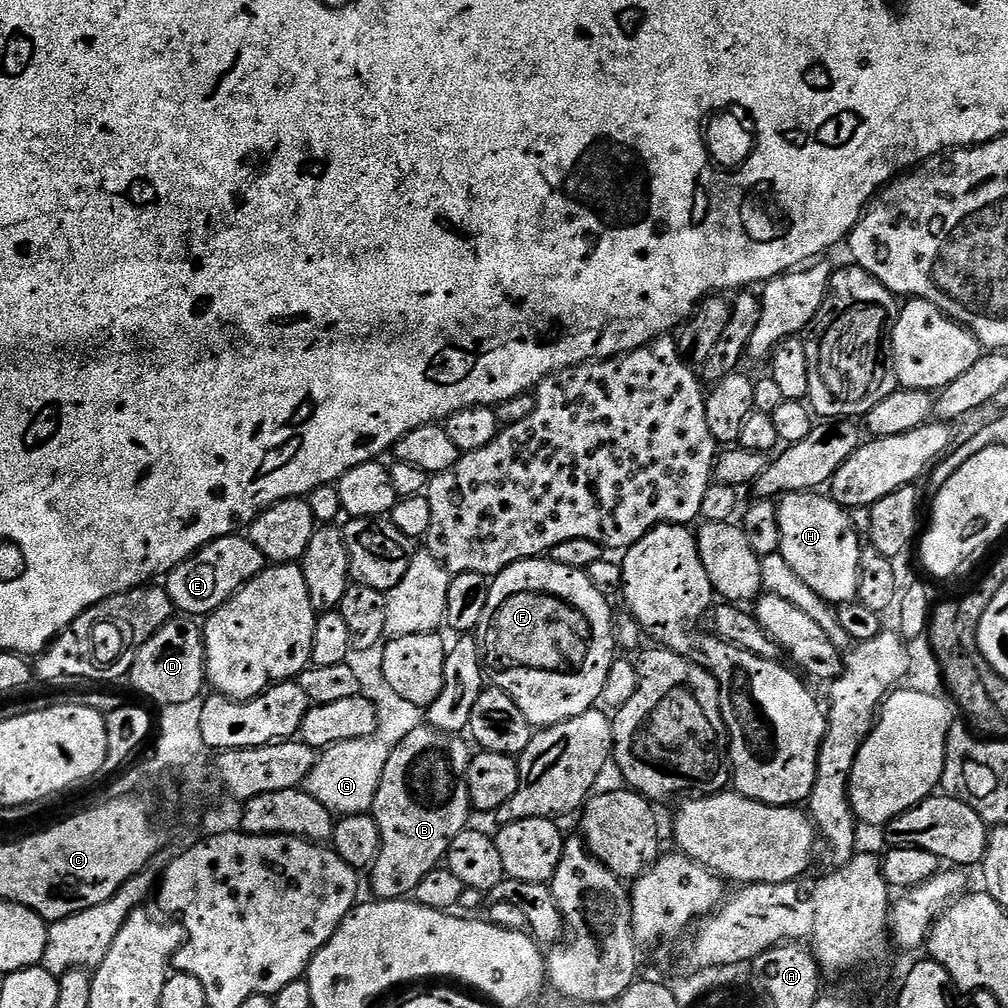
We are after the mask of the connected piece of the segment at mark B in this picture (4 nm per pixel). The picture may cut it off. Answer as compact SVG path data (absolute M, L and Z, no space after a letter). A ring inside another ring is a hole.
M422 726L402 738L396 748L388 753L386 770L378 786L378 794L370 813L376 819L380 831L380 853L372 863L372 896L377 900L403 900L415 893L418 882L430 874L430 870L441 867L447 857L454 838L469 827L468 812L473 811L468 793L468 762L470 751L460 741L459 735L440 729Z

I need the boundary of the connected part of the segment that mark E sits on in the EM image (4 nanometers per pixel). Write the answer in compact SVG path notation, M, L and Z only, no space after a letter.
M247 535L223 536L200 549L195 556L186 557L180 565L167 573L168 597L172 599L172 607L177 613L188 618L207 618L211 616L214 610L223 606L231 596L248 585L259 572L263 572L265 567L266 561L262 550L258 550L258 546L254 546Z

